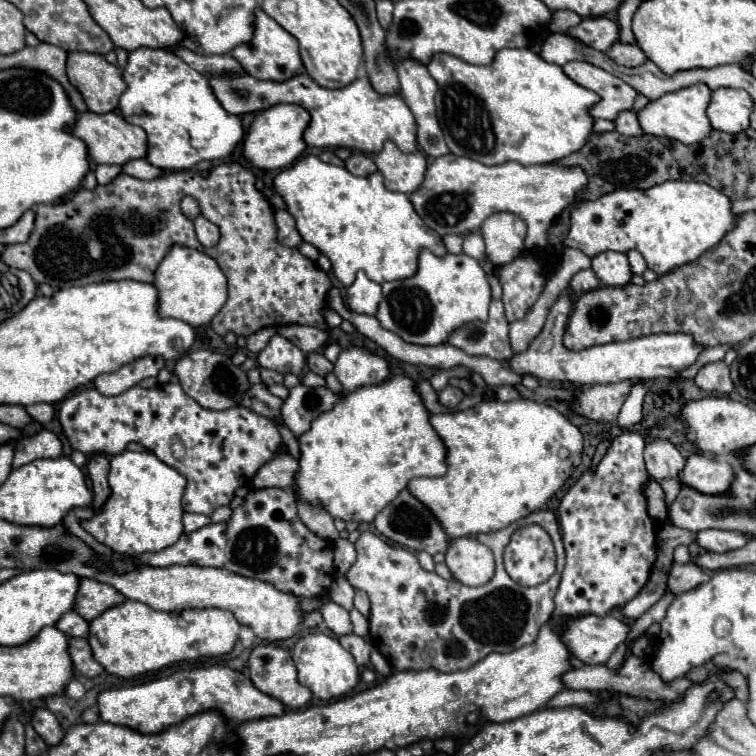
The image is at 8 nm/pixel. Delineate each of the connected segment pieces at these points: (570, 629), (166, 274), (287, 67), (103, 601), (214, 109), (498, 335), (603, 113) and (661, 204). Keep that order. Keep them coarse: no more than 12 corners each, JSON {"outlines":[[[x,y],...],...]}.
{"outlines":[[[616,614],[566,620],[564,642],[584,664],[606,664],[628,638]],[[170,248],[156,270],[160,316],[196,328],[228,298],[206,252]],[[256,10],[254,38],[230,54],[258,80],[302,68],[298,40]],[[94,578],[80,582],[76,612],[86,620],[126,600]],[[168,50],[122,70],[148,160],[190,170],[244,140],[208,78]],[[492,300],[490,320],[464,324],[448,344],[470,356],[510,360],[508,320]],[[582,60],[562,70],[576,84],[600,94],[594,118],[614,120],[632,110],[638,92]],[[702,182],[576,202],[562,244],[638,250],[662,276],[734,226]]]}

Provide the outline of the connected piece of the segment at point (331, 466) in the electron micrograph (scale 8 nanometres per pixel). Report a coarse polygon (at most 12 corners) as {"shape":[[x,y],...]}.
{"shape":[[404,374],[300,436],[296,496],[372,522],[446,446]]}

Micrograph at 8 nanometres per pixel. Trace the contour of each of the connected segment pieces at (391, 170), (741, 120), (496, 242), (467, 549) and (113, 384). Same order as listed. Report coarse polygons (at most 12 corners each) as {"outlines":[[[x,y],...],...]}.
{"outlines":[[[392,142],[374,158],[386,188],[412,194],[426,172],[422,152]],[[746,90],[712,92],[712,128],[738,134],[750,126],[754,100]],[[498,212],[480,234],[494,266],[512,262],[524,250],[526,224]],[[454,538],[446,552],[452,576],[482,586],[494,576],[492,550]],[[144,356],[116,372],[100,374],[94,386],[118,396],[164,368],[160,356]]]}

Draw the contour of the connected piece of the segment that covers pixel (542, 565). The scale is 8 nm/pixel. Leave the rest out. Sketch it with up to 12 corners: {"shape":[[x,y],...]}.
{"shape":[[516,530],[504,566],[518,584],[546,582],[556,570],[548,532]]}

